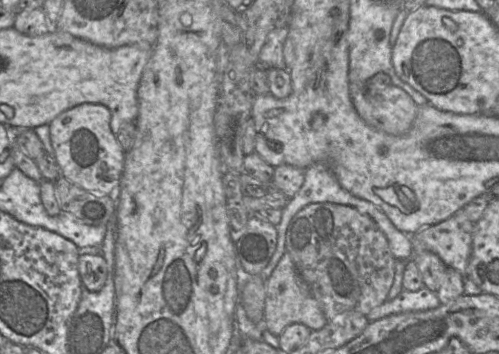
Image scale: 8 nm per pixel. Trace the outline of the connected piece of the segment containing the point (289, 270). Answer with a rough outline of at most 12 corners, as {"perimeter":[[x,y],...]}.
{"perimeter":[[287,251],[268,278],[264,320],[279,336],[292,323],[328,323]]}

